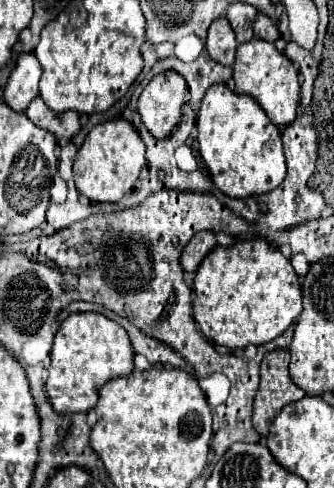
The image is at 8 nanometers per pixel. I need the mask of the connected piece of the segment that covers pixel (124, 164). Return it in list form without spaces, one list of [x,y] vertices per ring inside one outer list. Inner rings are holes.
[[[112,119],[112,121],[100,123],[86,135],[82,147],[78,149],[78,155],[74,161],[76,189],[80,195],[86,195],[92,203],[116,203],[124,197],[124,193],[128,193],[134,187],[144,165],[146,165],[146,145],[142,143],[132,123],[128,123],[126,119]]]

